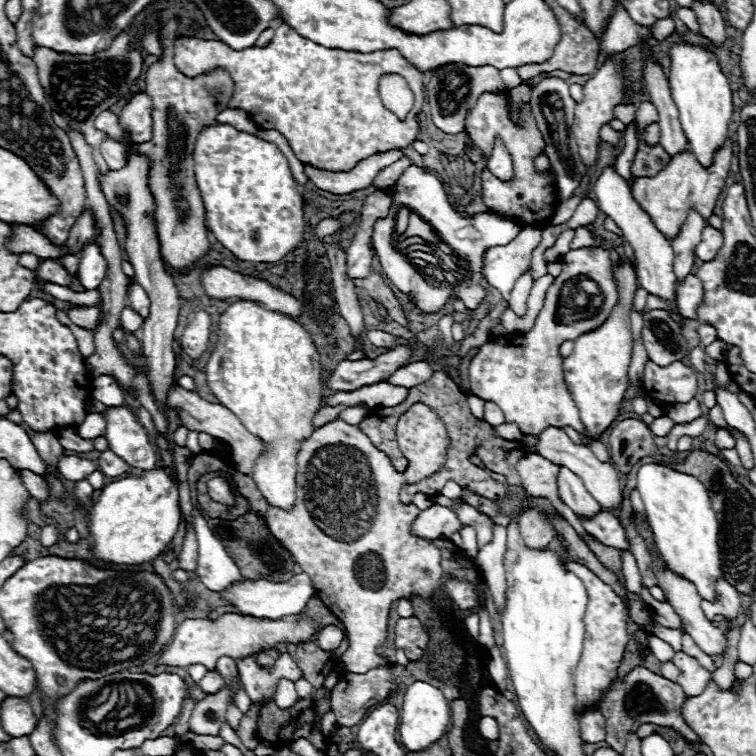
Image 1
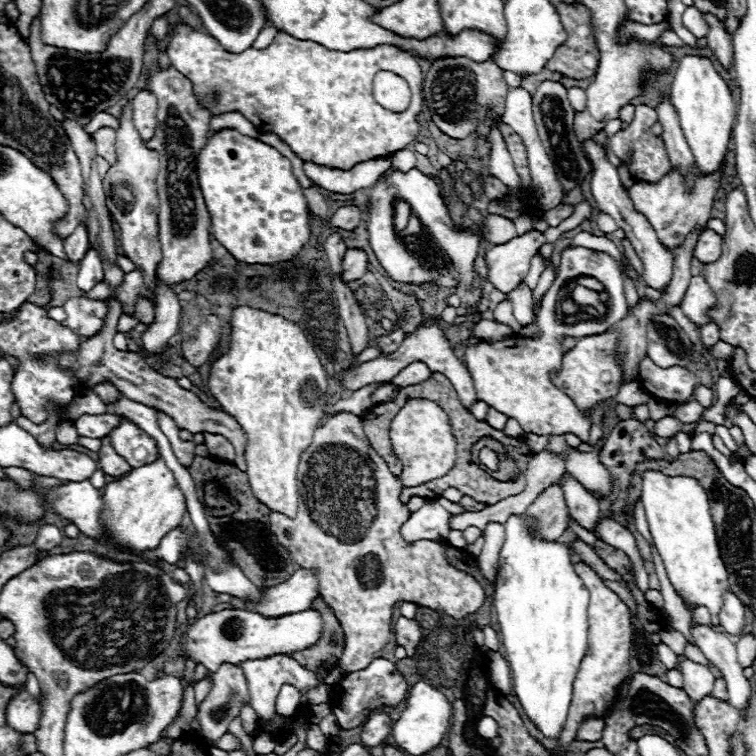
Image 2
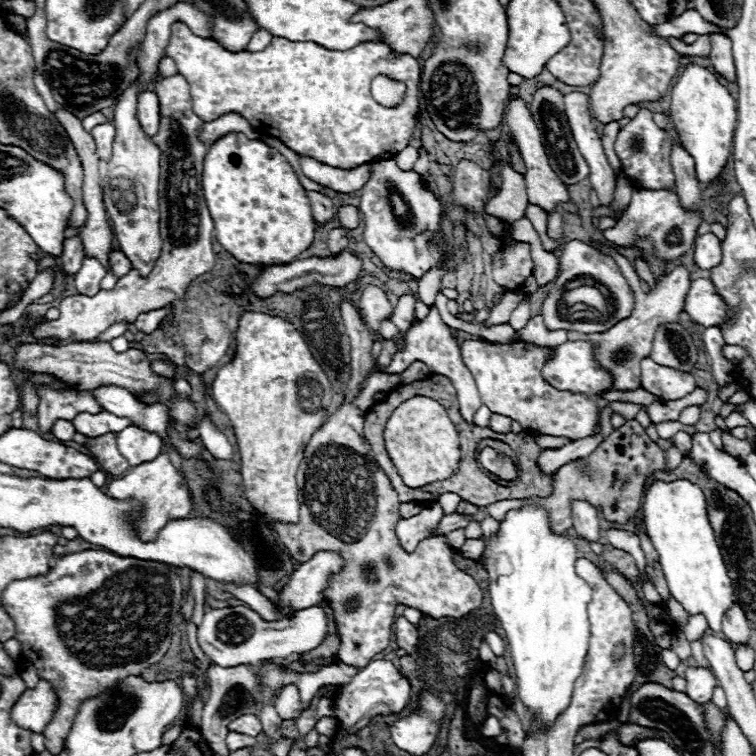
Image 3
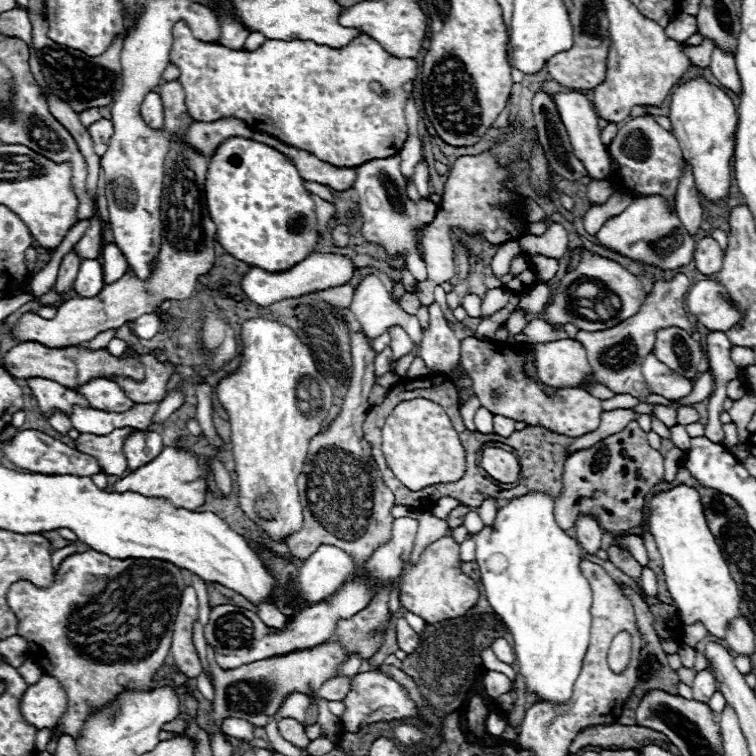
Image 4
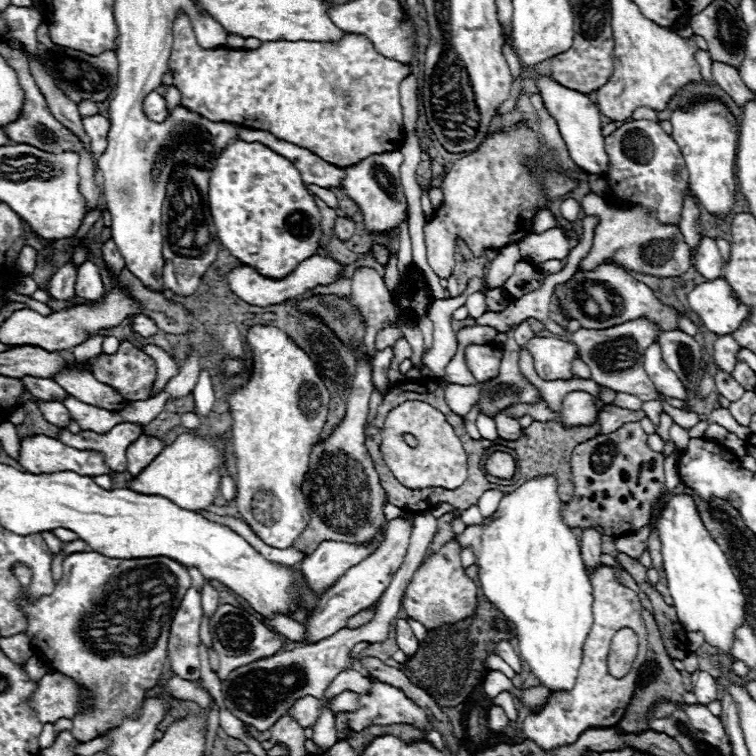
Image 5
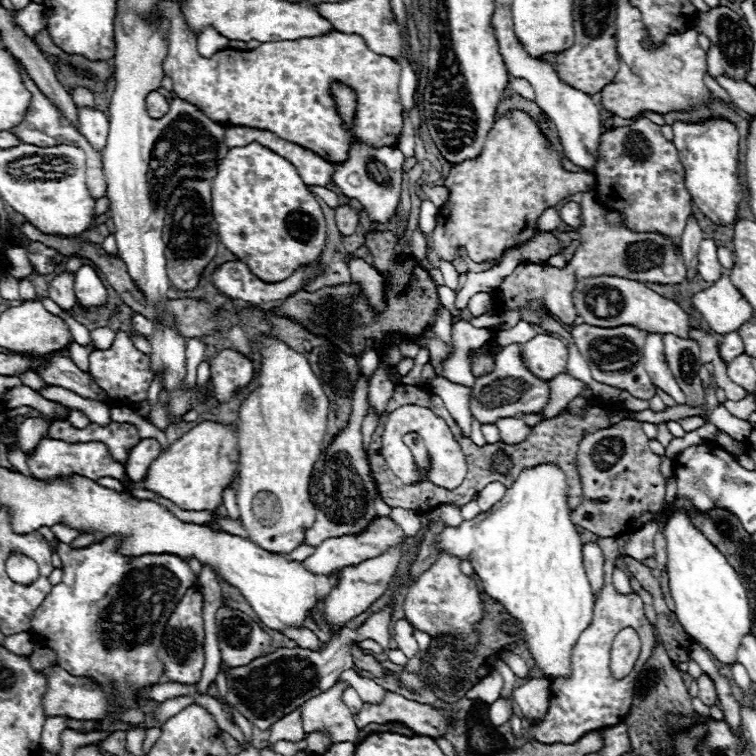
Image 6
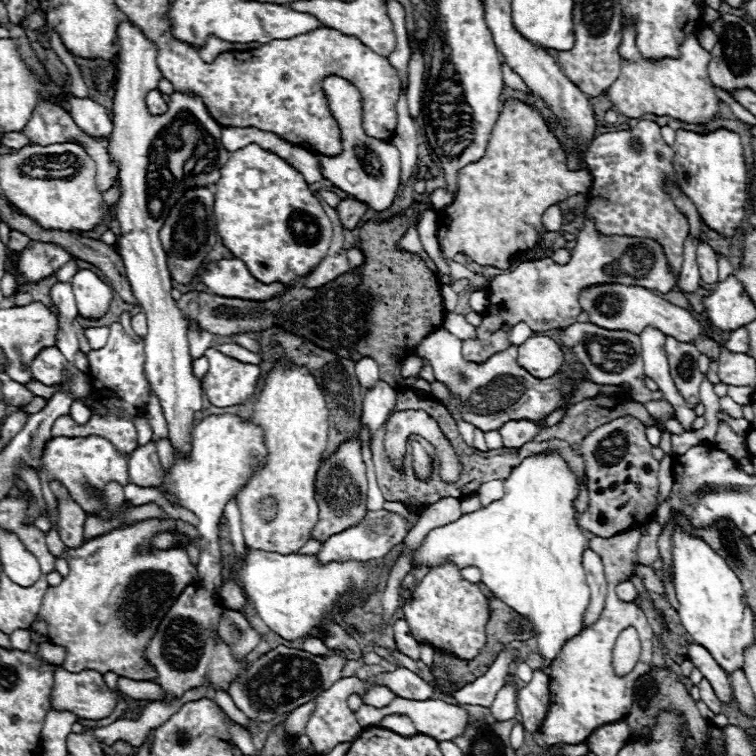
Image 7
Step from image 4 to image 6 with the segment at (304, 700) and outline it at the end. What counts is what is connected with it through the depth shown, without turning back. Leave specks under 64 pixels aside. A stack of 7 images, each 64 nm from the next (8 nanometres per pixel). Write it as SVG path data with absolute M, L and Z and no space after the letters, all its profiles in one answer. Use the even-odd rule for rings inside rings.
M338 682L328 692L306 700L300 706L302 726L306 732L328 730L332 736L332 744L336 742L354 742L358 736L358 728L352 720L352 712L342 704L342 692L348 688L346 682Z

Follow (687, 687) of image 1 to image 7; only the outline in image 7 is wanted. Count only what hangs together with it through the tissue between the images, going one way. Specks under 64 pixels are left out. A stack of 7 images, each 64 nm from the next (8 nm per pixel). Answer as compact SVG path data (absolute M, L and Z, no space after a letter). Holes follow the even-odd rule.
M702 680L702 682L698 684L698 688L700 688L700 698L702 698L702 702L704 702L712 712L720 714L720 712L722 712L722 702L716 698L716 694L714 694L712 686L708 684L708 680Z

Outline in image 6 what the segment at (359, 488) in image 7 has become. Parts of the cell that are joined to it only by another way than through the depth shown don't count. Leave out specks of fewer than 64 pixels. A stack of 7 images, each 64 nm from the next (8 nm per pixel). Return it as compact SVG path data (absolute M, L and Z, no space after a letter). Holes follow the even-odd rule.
M360 374L352 394L352 412L348 426L330 442L326 450L320 452L314 468L310 490L314 490L314 504L316 504L316 522L304 534L304 544L318 546L326 538L346 536L346 534L360 534L366 526L376 518L374 498L376 498L376 484L370 476L370 464L364 452L362 442L362 420L368 410L368 380Z

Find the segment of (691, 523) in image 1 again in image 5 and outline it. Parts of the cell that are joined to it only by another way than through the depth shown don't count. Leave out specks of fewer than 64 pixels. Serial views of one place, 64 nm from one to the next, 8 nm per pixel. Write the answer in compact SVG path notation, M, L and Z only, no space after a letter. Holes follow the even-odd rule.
M682 492L662 502L654 520L654 530L662 542L664 574L680 624L686 630L702 632L704 640L720 654L730 654L734 630L744 624L744 594L724 552L704 528L694 496Z

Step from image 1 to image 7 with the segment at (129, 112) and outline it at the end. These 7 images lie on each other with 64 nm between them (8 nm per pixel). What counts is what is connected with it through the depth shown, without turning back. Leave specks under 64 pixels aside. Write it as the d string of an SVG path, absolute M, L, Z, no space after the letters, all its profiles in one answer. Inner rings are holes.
M160 90L148 92L146 104L148 104L148 110L150 110L152 116L162 116L168 110L168 104L166 104L166 100L164 100L164 96L162 96Z

